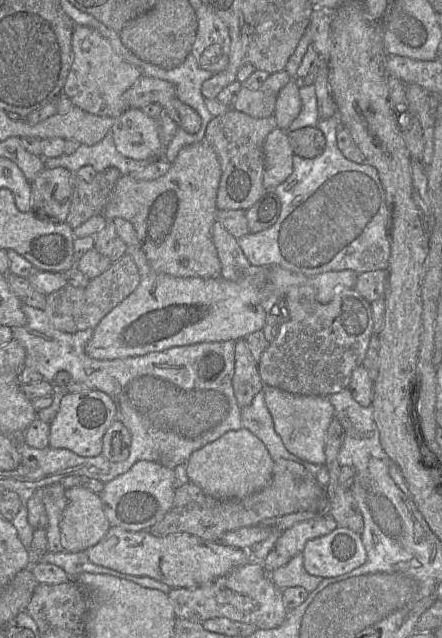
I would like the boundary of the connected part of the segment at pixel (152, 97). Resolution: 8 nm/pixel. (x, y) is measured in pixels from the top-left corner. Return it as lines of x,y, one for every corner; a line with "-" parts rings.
142,76
124,93
128,109
141,109
150,103
164,107
175,97
176,88
172,83
151,76

